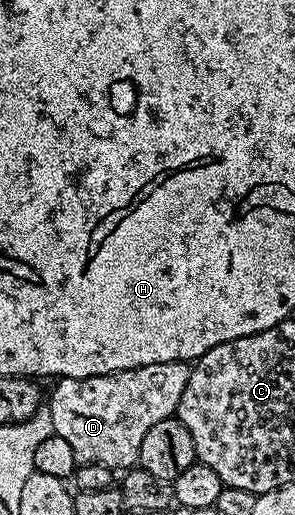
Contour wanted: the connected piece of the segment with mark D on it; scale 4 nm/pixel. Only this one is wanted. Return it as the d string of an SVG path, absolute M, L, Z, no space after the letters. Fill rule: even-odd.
M183 361L134 367L84 379L59 378L48 397L54 434L72 446L80 465L101 465L113 471L133 468L148 429L177 412L189 376L189 364Z

